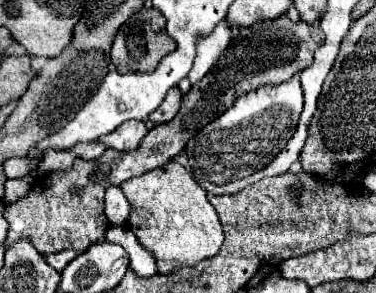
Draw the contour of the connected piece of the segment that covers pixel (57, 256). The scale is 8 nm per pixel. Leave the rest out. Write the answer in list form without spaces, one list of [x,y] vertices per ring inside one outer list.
[[[69,249],[69,251],[59,251],[59,253],[53,253],[53,255],[47,255],[45,261],[47,261],[57,273],[61,273],[61,269],[63,269],[75,255],[79,255],[79,253],[73,251],[73,249]]]

